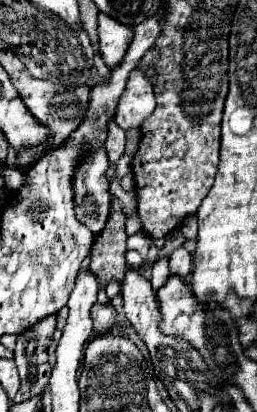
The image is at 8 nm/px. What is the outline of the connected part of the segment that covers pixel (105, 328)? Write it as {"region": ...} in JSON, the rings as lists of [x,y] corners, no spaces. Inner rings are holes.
{"region":[[[95,304],[91,308],[91,316],[93,316],[93,328],[95,328],[95,334],[103,334],[103,332],[109,332],[111,326],[113,326],[113,320],[115,320],[115,308],[111,304]]]}

